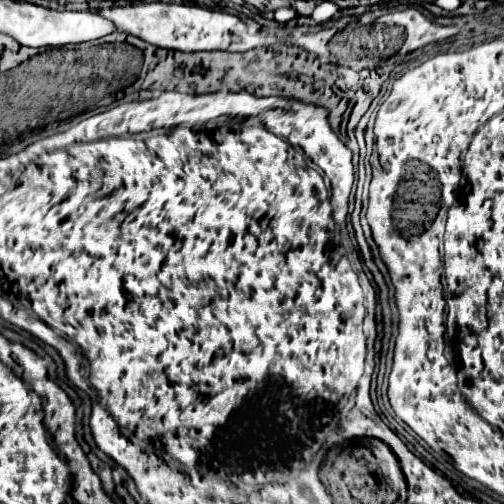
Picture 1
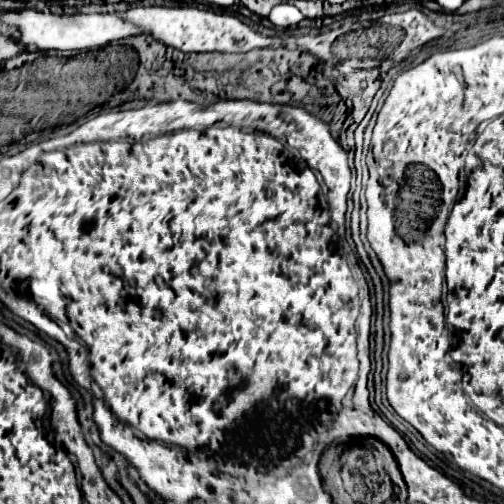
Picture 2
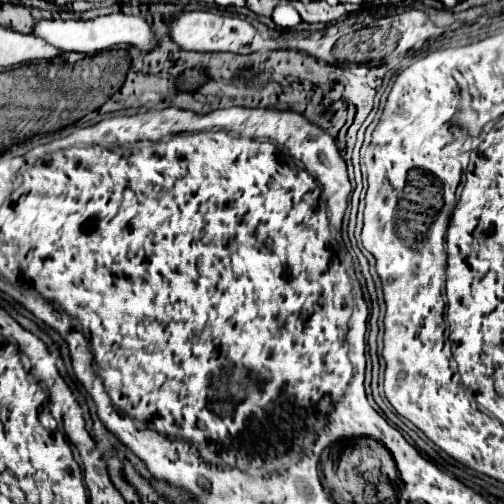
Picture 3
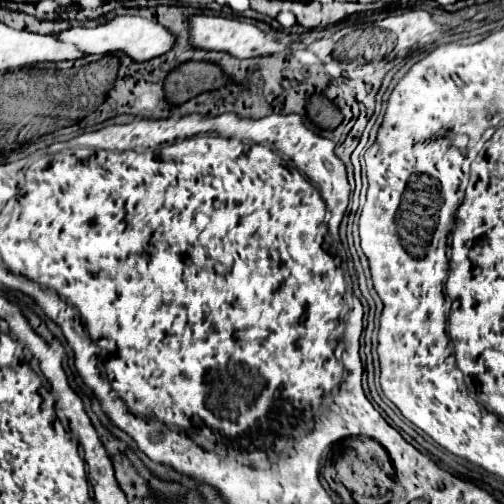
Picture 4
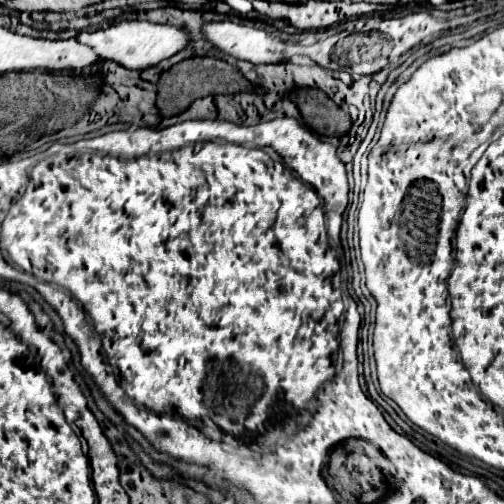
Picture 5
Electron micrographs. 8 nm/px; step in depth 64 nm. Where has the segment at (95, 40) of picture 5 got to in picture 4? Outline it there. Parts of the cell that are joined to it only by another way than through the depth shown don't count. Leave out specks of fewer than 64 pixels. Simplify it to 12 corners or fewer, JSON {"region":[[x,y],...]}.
{"region":[[142,16],[56,32],[88,54],[162,56],[174,36]]}

